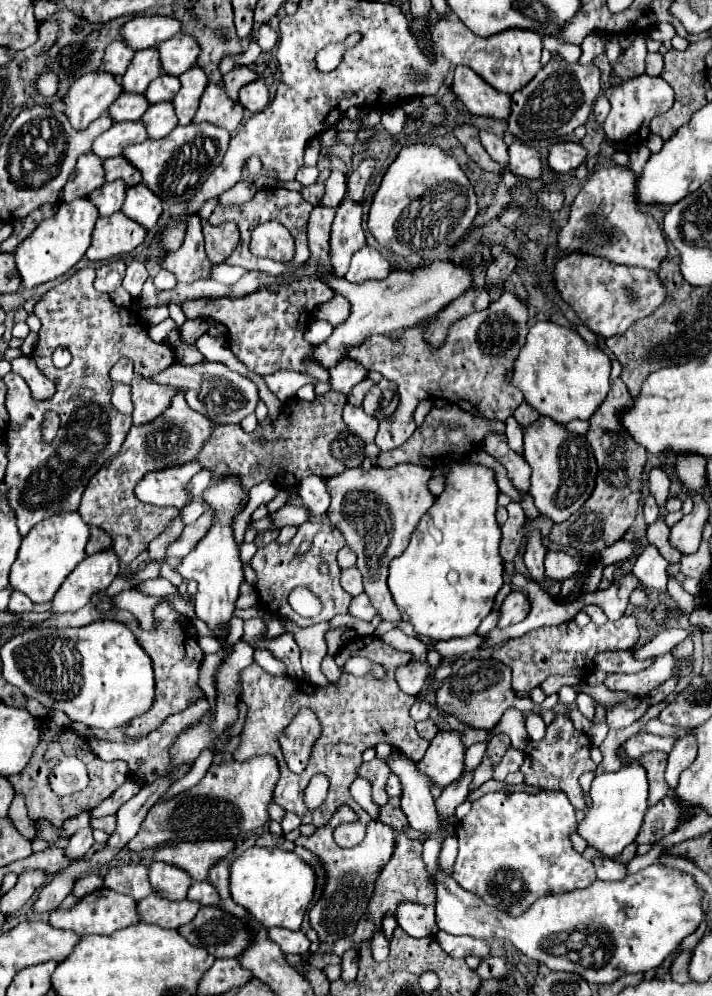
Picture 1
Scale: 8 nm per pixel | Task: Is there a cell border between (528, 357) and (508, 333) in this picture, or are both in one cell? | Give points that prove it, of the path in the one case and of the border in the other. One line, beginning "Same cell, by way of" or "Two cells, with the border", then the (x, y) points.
Two cells, with the border (513, 372), (515, 360), (517, 360), (517, 356), (519, 355), (521, 348), (525, 345), (525, 338), (528, 334), (528, 328)

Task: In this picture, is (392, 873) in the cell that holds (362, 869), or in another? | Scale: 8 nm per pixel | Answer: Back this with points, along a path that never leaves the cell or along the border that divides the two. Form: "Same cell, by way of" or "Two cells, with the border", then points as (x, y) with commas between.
Two cells, with the border (357, 924), (361, 916), (367, 911), (375, 882), (381, 870), (391, 859), (393, 848), (395, 847), (395, 838), (398, 835)

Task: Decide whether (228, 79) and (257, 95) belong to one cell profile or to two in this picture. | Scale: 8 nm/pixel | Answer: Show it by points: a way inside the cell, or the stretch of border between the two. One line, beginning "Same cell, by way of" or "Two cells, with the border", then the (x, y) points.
Two cells, with the border (239, 103), (240, 89), (242, 87), (245, 87), (245, 84), (250, 84), (253, 83), (255, 80), (260, 79)

